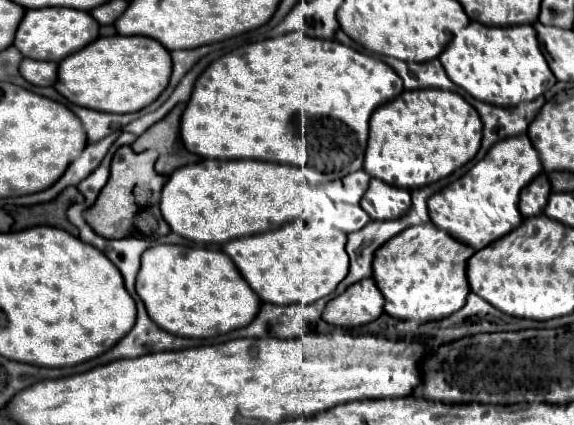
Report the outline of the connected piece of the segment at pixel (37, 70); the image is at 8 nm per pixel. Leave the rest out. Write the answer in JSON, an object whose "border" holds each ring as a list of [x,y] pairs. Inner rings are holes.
{"border":[[[24,59],[20,63],[20,75],[32,83],[32,85],[38,85],[38,87],[50,87],[56,83],[56,69],[58,65],[56,63],[50,63],[50,61],[32,61],[32,59]]]}

